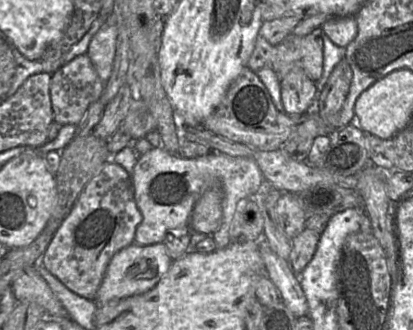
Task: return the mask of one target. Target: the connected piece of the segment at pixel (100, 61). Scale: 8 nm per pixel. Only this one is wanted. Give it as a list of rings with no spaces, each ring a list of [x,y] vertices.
[[[105,23],[90,41],[87,54],[91,59],[99,77],[107,82],[112,74],[118,27],[115,23]]]

